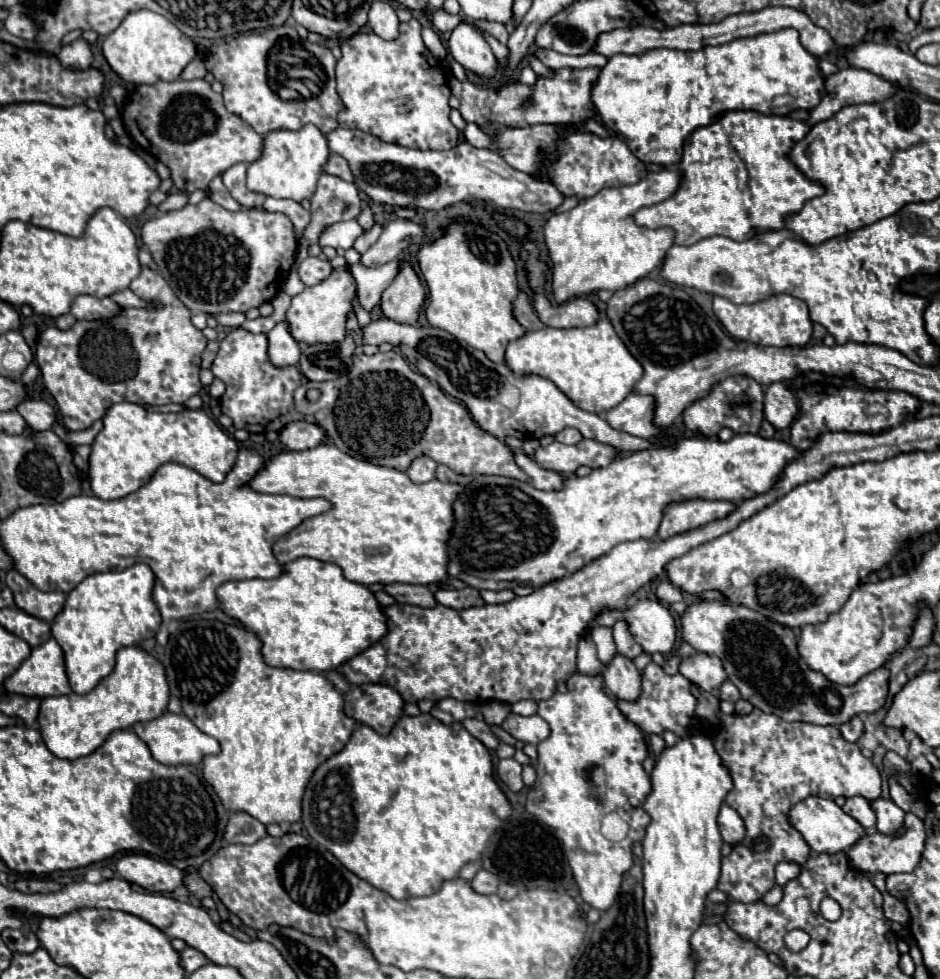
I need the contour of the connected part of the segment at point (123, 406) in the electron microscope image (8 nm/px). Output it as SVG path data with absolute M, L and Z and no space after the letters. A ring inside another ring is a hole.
M116 403L104 415L104 429L92 443L90 485L104 501L122 499L146 485L164 463L186 465L214 483L222 483L234 467L239 447L204 409L180 413L154 413L134 403Z

